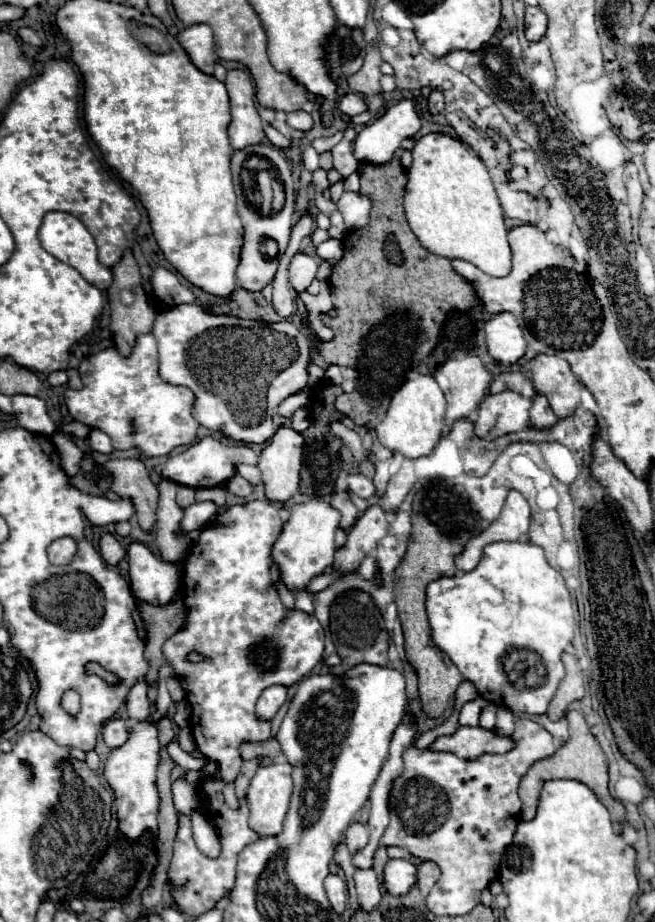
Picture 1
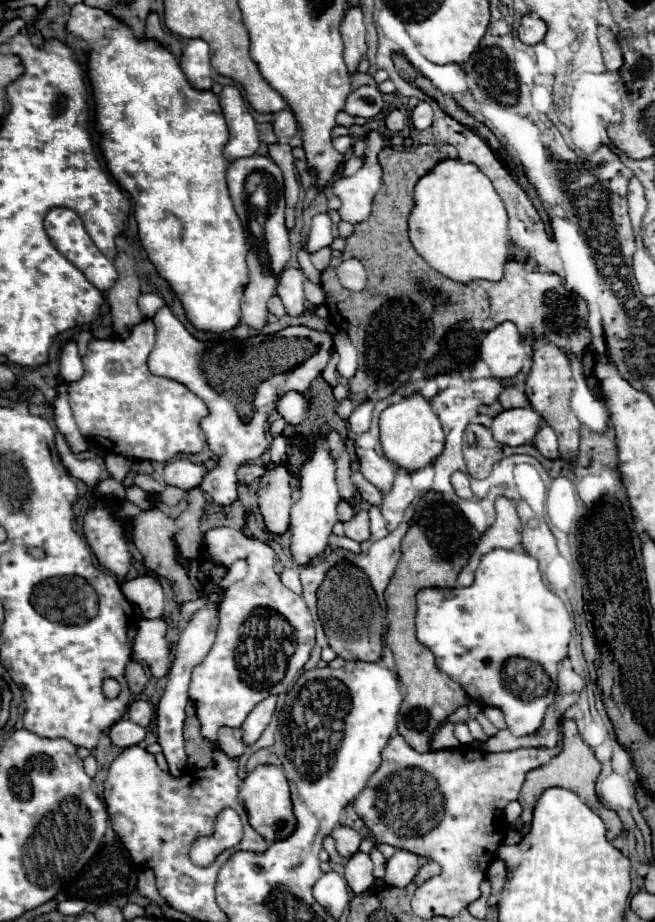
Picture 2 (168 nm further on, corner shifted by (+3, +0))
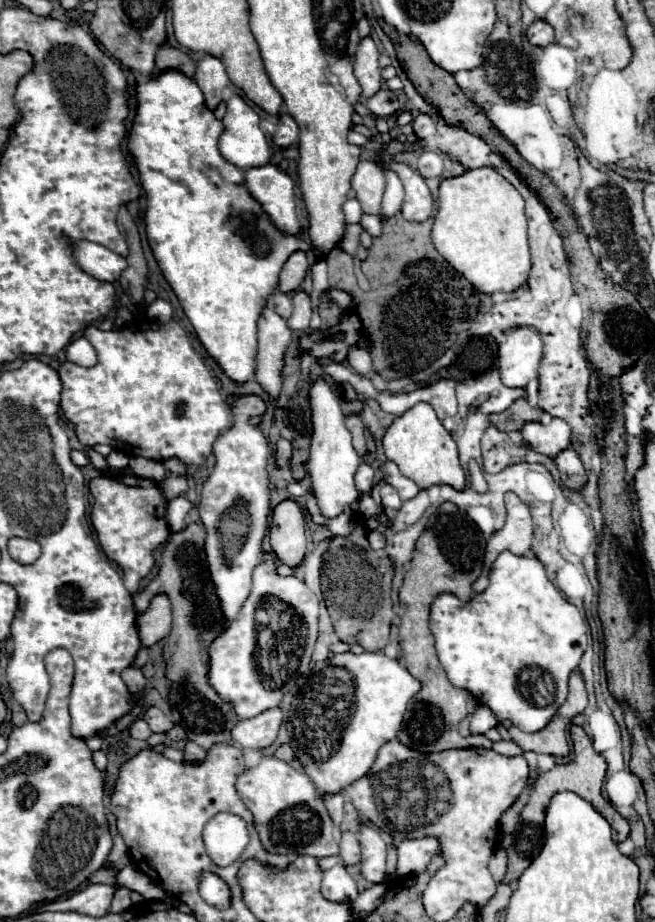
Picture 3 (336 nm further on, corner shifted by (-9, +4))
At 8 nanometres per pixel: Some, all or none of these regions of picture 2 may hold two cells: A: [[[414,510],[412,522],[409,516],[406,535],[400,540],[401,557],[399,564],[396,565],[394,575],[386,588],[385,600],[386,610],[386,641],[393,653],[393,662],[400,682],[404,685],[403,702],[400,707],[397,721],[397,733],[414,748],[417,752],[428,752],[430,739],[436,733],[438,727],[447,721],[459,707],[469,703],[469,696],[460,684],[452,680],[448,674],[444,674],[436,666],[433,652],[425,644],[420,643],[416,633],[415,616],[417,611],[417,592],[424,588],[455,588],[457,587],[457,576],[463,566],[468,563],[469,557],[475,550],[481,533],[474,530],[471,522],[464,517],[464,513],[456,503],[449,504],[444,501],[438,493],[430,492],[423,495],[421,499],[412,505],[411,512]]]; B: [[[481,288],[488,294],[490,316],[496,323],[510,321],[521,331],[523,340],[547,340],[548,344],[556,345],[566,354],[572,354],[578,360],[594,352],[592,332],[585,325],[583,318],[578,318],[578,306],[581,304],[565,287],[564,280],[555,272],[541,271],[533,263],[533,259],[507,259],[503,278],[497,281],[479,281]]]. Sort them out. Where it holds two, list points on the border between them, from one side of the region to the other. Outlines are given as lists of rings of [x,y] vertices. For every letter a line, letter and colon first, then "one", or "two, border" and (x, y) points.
A: one
B: one

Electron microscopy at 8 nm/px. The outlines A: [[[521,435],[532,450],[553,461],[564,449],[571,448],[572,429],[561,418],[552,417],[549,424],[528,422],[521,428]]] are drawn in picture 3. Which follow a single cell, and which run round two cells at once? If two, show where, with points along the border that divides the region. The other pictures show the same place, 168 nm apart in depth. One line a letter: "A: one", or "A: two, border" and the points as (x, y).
A: one

